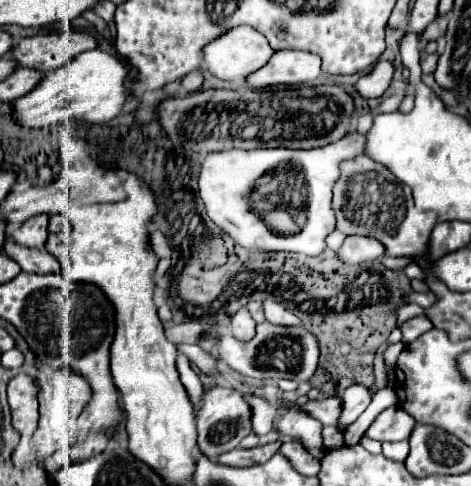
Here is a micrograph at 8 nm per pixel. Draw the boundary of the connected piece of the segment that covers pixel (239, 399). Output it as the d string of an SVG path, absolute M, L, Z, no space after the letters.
M214 386L204 392L202 408L198 410L198 448L208 458L218 458L224 452L238 448L240 440L252 432L252 408L244 396L226 386Z

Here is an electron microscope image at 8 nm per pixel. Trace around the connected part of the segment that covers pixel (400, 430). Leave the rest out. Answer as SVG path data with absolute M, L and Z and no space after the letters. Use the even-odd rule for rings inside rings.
M390 406L378 414L372 426L366 430L366 436L380 442L400 442L408 440L412 430L416 428L416 420L398 406Z

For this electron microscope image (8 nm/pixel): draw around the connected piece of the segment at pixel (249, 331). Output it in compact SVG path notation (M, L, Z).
M240 308L234 316L232 316L232 326L230 326L230 332L236 340L242 340L242 342L248 342L254 338L256 334L256 322L252 320L252 316L248 314L246 308Z

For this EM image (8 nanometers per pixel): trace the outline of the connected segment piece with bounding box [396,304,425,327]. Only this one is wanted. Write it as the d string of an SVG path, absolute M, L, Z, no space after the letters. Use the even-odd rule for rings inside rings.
M408 304L403 306L398 312L397 327L404 323L406 320L415 316L425 315L425 309L419 307L417 304Z

